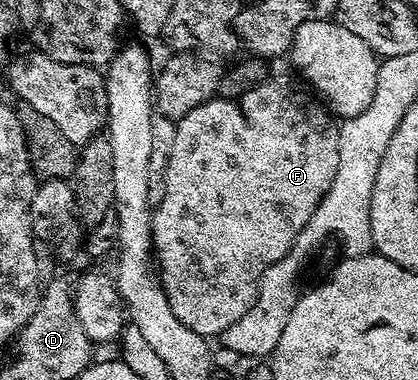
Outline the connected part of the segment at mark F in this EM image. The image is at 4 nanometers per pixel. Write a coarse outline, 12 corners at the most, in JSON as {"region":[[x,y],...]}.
{"region":[[266,80],[176,119],[151,214],[171,312],[219,336],[339,172]]}

